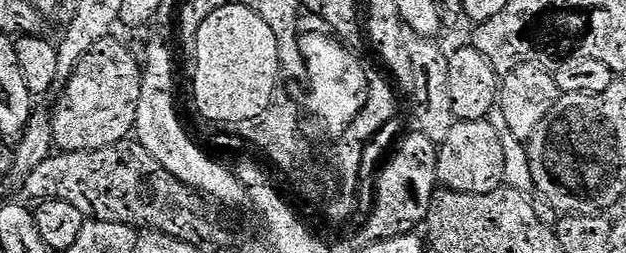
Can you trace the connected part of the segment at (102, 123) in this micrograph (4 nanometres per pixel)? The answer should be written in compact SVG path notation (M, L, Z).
M105 38L92 46L76 66L67 82L66 89L57 97L58 105L53 105L54 143L67 152L87 152L94 148L106 148L127 139L134 132L134 123L140 106L140 86L142 85L142 64L113 38Z

